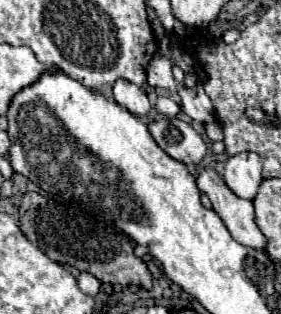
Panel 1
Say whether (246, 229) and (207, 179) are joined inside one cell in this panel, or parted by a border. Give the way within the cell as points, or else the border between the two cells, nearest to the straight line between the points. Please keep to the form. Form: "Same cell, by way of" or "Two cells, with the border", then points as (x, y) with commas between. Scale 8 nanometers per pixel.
Same cell, by way of (246, 217), (228, 196), (217, 189)

